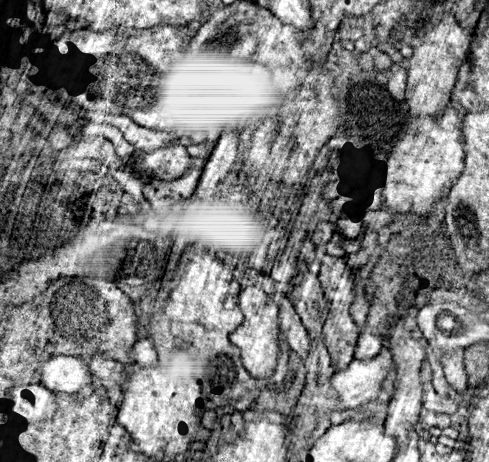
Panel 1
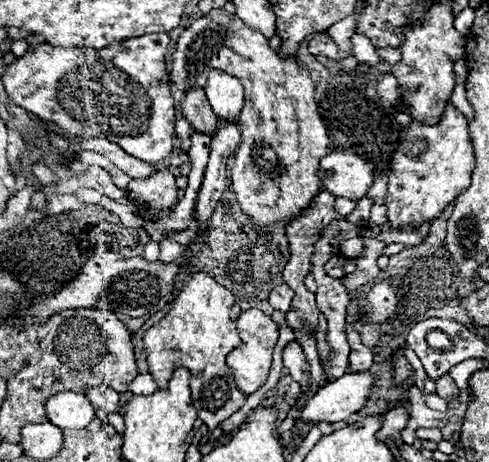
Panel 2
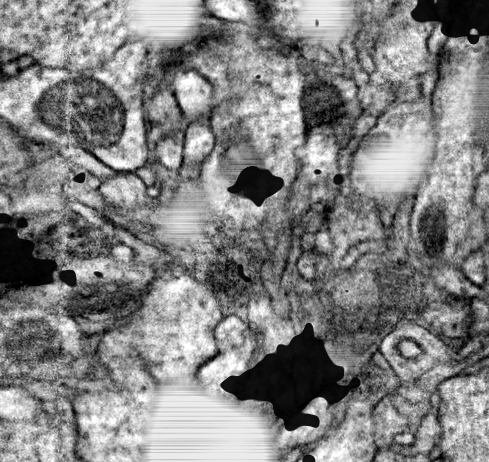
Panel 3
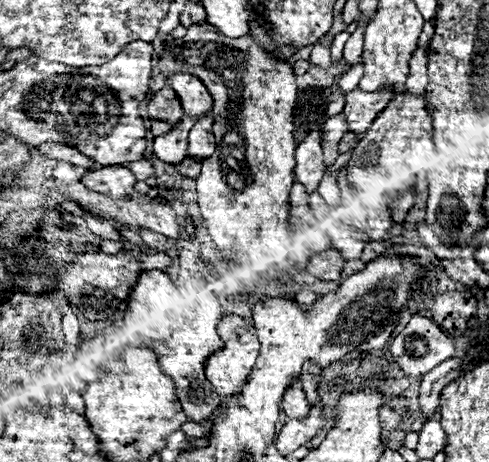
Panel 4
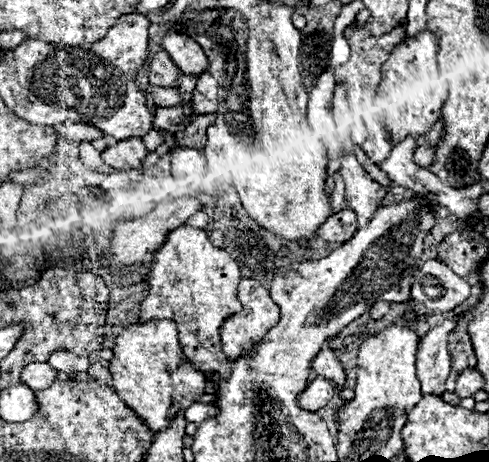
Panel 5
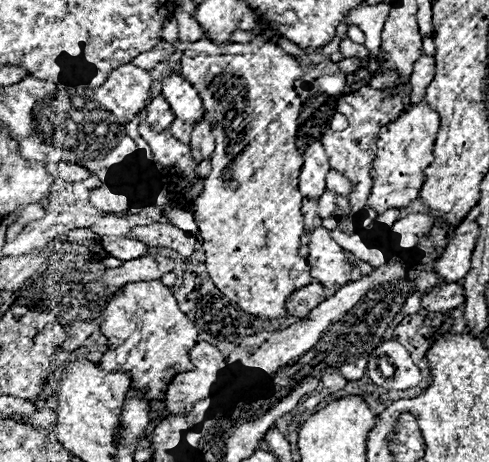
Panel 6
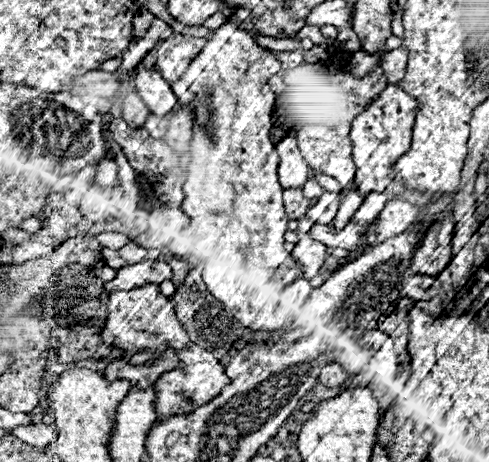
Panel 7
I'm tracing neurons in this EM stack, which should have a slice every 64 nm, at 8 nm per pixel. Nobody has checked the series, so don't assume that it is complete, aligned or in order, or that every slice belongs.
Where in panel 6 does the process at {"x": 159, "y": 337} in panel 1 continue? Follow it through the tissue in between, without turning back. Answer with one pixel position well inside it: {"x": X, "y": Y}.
{"x": 148, "y": 336}

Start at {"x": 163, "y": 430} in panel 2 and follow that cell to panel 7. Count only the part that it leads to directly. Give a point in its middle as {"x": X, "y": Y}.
{"x": 85, "y": 406}

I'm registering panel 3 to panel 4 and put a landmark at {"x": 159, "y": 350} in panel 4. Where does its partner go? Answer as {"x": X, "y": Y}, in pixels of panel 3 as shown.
{"x": 150, "y": 356}

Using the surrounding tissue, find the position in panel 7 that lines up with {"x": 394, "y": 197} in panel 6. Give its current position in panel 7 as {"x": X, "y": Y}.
{"x": 374, "y": 189}

